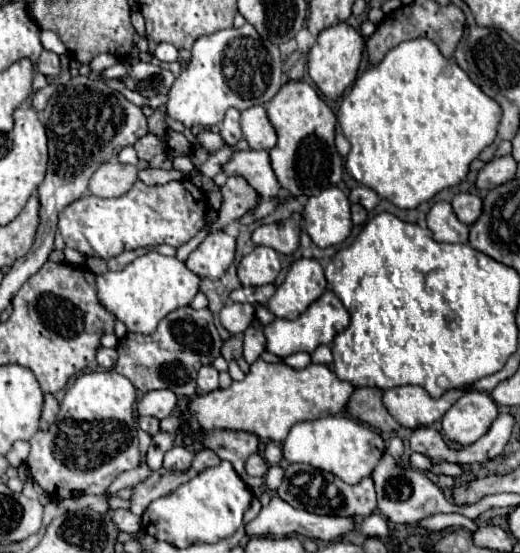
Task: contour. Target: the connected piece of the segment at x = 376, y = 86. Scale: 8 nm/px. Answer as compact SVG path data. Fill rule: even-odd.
M411 39L391 49L381 63L369 67L347 93L337 111L343 135L351 143L347 173L361 185L371 187L399 209L415 209L433 199L439 191L467 179L469 165L493 143L501 107L475 85L469 75L451 59L445 59L429 39Z

